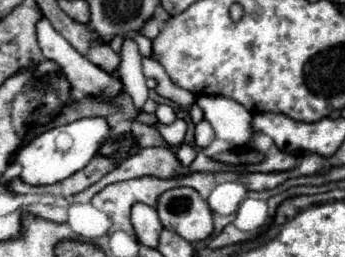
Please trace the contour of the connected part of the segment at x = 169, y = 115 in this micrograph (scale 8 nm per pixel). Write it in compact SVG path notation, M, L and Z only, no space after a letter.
M159 104L157 106L157 110L155 110L155 114L157 114L157 118L159 118L159 122L163 122L163 124L171 124L171 122L175 122L175 110L171 108L171 106L167 106L167 104Z

